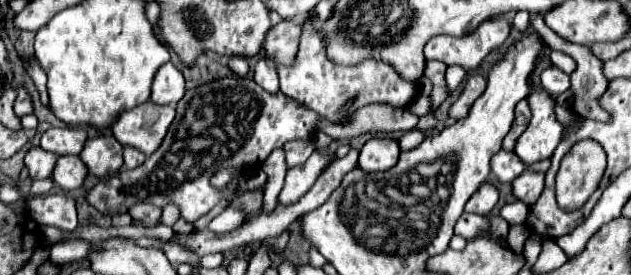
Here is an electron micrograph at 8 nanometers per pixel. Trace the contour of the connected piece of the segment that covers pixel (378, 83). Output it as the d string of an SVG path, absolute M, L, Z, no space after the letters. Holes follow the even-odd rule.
M310 17L300 35L298 55L290 65L276 65L280 77L280 91L294 99L296 103L316 111L330 123L344 125L352 119L352 115L366 105L386 103L396 109L408 107L416 97L416 87L412 81L402 79L390 63L364 59L356 65L336 65L326 57L326 39L318 19ZM352 101L352 105L348 105Z

